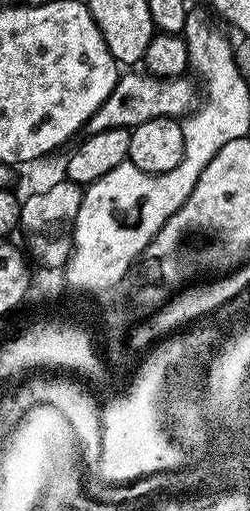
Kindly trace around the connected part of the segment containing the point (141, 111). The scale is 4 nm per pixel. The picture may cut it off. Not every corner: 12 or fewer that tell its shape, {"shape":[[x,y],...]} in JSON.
{"shape":[[125,71],[86,134],[184,118],[199,101],[188,76]]}

